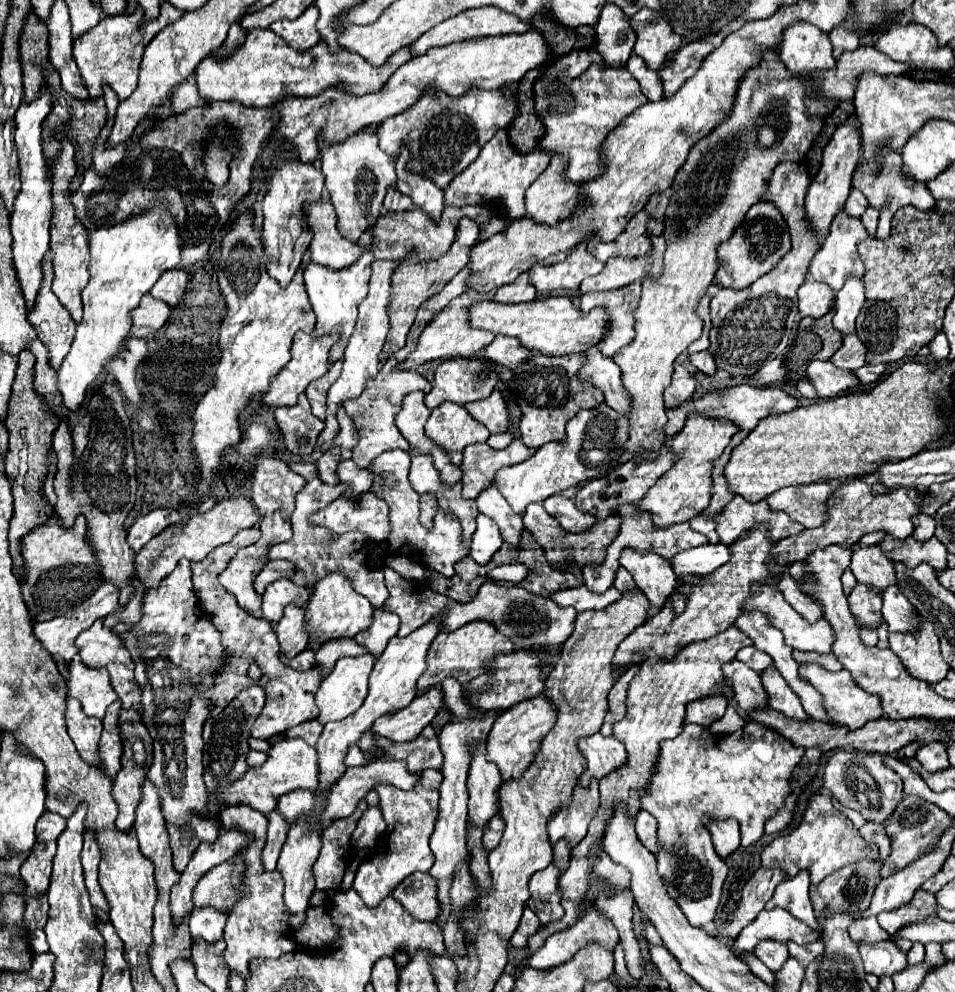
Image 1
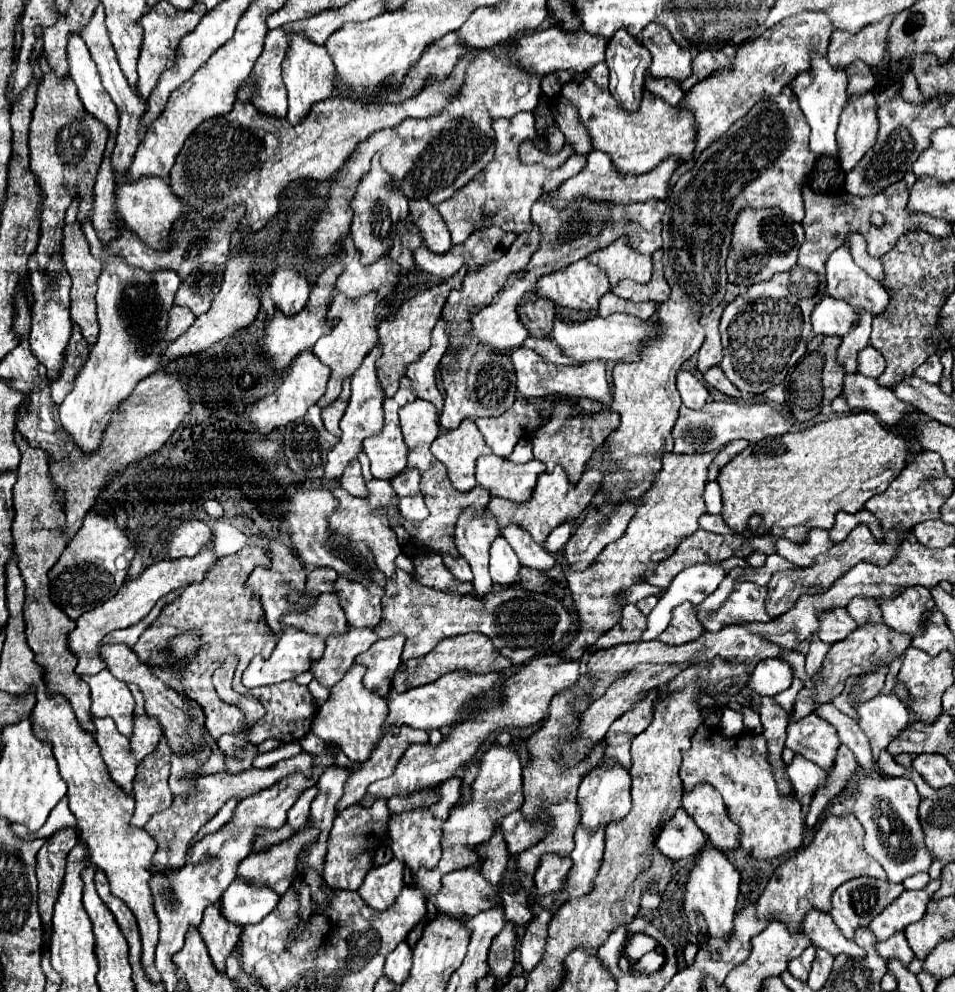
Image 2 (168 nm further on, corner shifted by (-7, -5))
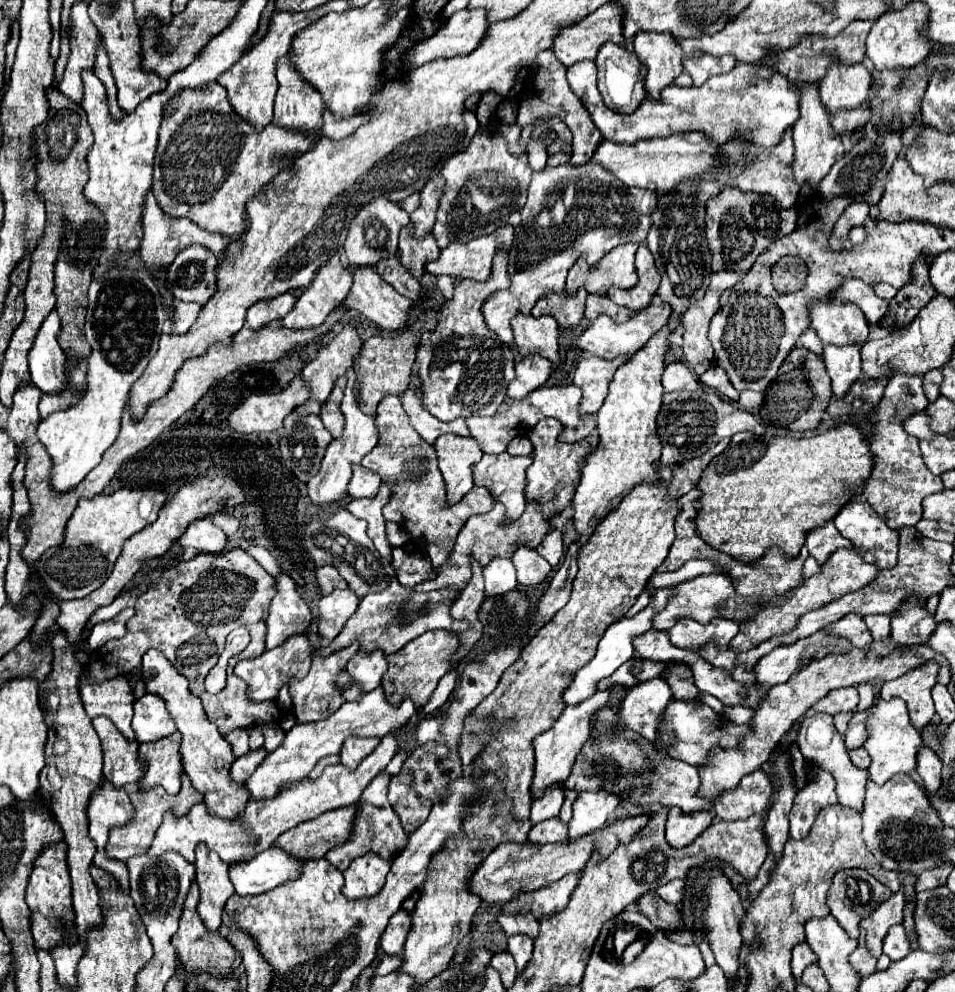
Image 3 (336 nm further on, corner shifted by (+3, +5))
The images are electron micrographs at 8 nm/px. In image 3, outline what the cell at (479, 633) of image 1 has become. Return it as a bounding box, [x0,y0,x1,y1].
[382,629,460,707]

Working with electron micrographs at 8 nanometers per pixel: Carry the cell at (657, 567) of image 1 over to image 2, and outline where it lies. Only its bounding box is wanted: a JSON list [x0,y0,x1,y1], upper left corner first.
[658,605,704,645]

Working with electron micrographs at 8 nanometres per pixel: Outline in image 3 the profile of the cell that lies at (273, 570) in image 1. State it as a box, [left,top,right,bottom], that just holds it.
[316,565,346,595]

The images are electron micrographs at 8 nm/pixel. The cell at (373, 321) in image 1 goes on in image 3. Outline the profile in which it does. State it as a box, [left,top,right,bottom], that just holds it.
[308,367,378,505]

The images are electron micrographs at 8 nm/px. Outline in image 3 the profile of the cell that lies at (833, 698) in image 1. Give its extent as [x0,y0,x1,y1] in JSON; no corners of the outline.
[862,697,922,783]

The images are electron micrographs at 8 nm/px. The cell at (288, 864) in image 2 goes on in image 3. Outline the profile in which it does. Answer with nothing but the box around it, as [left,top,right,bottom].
[274,805,356,859]

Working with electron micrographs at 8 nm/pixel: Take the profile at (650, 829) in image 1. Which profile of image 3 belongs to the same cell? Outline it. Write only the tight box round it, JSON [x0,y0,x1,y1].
[666,807,712,849]

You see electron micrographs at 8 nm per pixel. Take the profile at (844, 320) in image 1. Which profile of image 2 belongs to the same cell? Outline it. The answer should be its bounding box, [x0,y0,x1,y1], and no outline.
[838,313,872,373]

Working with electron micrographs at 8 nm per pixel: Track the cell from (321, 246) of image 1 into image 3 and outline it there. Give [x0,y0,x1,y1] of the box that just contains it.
[344,267,412,331]

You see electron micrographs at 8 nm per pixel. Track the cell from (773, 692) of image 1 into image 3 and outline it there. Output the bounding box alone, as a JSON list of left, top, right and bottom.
[796,713,868,811]

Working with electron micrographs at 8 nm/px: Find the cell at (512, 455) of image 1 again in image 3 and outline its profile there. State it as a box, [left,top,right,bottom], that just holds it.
[472,453,532,519]

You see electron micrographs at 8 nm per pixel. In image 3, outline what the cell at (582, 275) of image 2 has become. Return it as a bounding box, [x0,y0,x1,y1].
[532,287,588,327]

